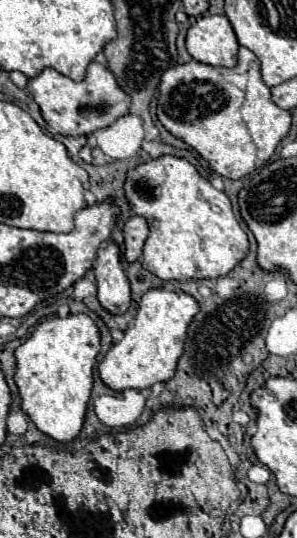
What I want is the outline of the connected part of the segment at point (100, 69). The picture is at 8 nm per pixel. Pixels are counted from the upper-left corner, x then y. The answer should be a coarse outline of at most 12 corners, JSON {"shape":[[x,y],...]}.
{"shape":[[91,62],[81,82],[29,78],[51,134],[89,136],[123,118],[129,94]]}

